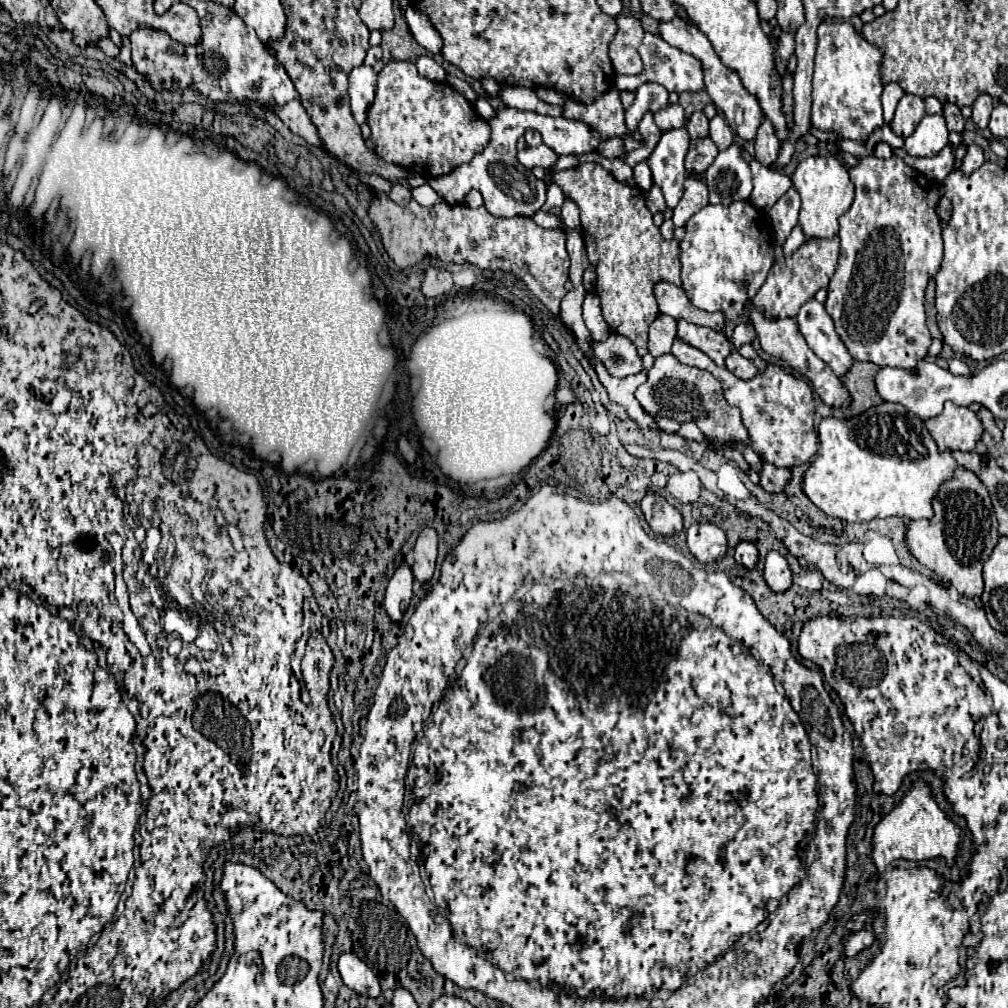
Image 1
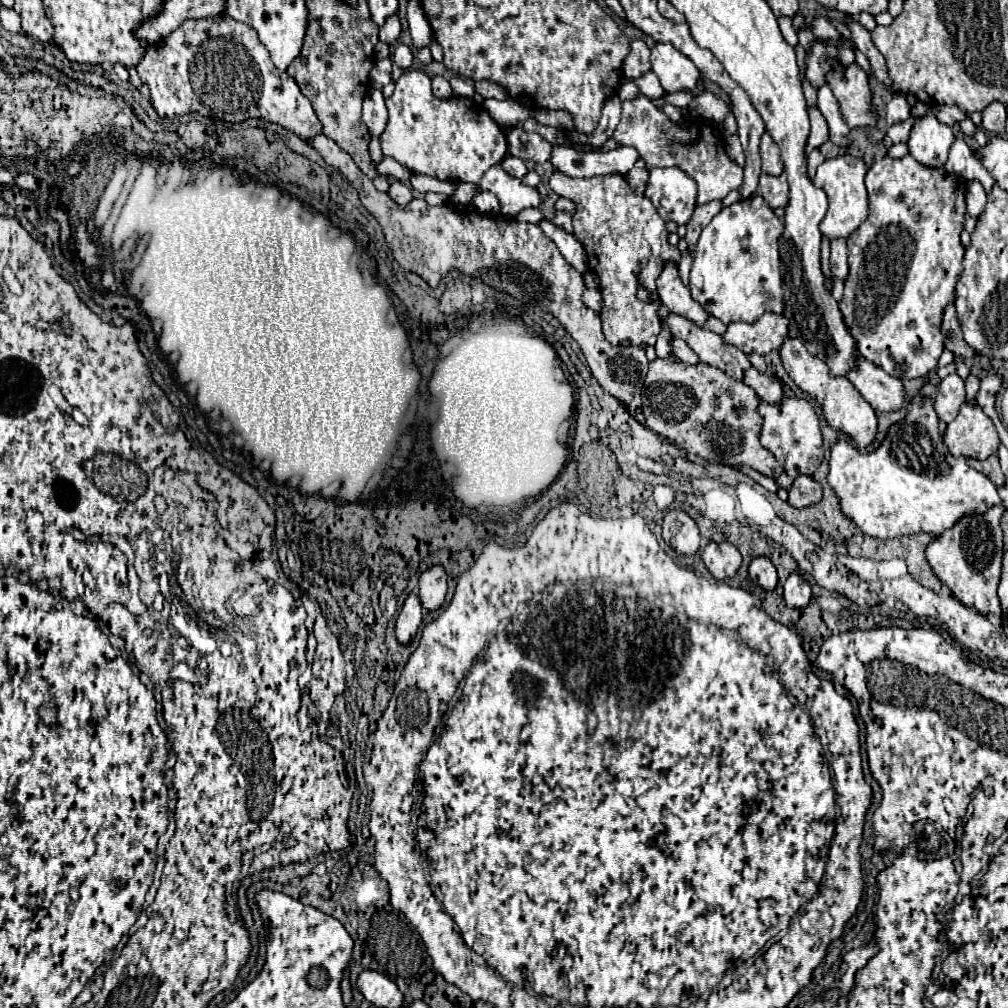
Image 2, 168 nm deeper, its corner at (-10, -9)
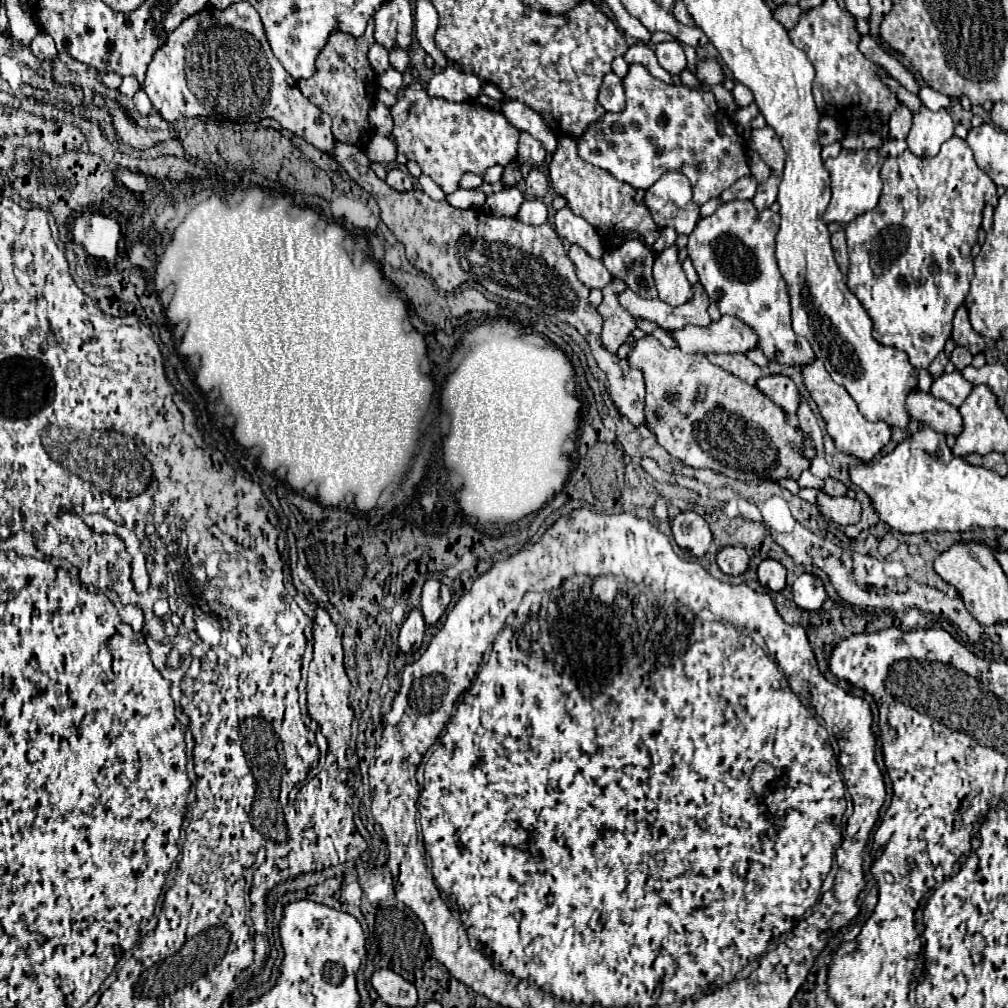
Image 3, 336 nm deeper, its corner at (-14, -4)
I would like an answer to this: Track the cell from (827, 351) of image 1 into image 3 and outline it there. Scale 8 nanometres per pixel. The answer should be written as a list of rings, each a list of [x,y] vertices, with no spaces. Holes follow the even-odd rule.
[[[920,389],[912,391],[912,395],[908,395],[906,399],[906,407],[914,419],[930,425],[940,433],[958,435],[962,429],[962,419],[958,409],[948,405],[946,401],[932,397],[928,391],[920,391]]]

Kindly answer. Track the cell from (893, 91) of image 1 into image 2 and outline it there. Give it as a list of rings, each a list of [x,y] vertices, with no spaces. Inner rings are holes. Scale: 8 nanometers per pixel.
[[[894,96],[888,104],[886,104],[886,122],[888,126],[904,122],[910,118],[910,106],[904,100],[904,96]]]

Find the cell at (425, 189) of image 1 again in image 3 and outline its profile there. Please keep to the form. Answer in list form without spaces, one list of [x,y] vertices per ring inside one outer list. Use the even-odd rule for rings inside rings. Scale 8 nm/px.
[[[422,175],[418,181],[420,181],[420,185],[422,185],[422,191],[424,191],[424,193],[428,193],[432,199],[444,199],[442,189],[440,189],[440,187],[430,179],[430,177]]]

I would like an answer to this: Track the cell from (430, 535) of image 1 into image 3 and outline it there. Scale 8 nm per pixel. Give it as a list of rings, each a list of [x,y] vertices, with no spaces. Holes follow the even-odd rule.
[[[428,579],[422,587],[422,603],[420,603],[424,621],[430,625],[436,623],[442,617],[442,613],[446,611],[450,599],[452,599],[452,593],[444,583]]]

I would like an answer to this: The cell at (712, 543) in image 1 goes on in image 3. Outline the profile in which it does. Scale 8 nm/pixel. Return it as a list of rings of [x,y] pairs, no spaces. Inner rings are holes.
[[[728,545],[728,547],[718,551],[716,561],[718,561],[718,567],[720,567],[722,573],[726,573],[726,575],[740,575],[748,567],[748,553],[746,553],[744,547]]]

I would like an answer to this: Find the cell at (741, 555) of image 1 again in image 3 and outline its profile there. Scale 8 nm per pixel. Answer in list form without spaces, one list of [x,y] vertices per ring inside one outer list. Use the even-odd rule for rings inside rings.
[[[764,559],[758,565],[758,581],[770,591],[780,591],[786,585],[786,569],[774,559]]]

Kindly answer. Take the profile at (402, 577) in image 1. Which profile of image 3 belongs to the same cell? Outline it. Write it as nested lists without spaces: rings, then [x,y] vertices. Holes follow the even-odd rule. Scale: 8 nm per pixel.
[[[414,607],[402,629],[400,629],[400,637],[398,637],[398,643],[400,643],[400,649],[404,653],[410,653],[410,651],[416,651],[420,645],[422,645],[422,639],[424,639],[424,629],[426,629],[426,621],[422,617],[422,611],[420,607]]]

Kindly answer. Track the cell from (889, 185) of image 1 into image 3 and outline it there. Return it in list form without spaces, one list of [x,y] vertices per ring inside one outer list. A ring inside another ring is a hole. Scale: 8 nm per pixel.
[[[958,137],[946,141],[936,157],[916,157],[908,149],[898,157],[886,157],[880,177],[884,187],[878,205],[846,227],[850,253],[848,289],[872,319],[872,337],[880,345],[904,351],[912,367],[926,369],[944,351],[944,343],[952,331],[952,317],[968,295],[974,275],[972,247],[978,241],[984,205],[998,203],[996,185],[976,165],[968,143]]]

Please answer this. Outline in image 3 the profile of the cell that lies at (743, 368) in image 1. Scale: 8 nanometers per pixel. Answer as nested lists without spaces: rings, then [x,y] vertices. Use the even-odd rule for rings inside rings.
[[[762,375],[758,379],[756,387],[764,395],[768,395],[778,407],[782,407],[786,413],[796,413],[798,389],[790,377],[786,377],[786,375]]]

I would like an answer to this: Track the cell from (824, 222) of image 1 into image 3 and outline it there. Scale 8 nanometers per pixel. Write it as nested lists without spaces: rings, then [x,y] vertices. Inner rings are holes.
[[[842,149],[838,157],[824,161],[824,167],[832,179],[832,201],[824,213],[826,223],[836,221],[840,225],[846,225],[858,215],[864,215],[866,211],[872,211],[876,207],[880,191],[882,191],[880,165],[882,165],[882,157],[878,149],[868,149],[868,151],[866,149],[862,151]]]

